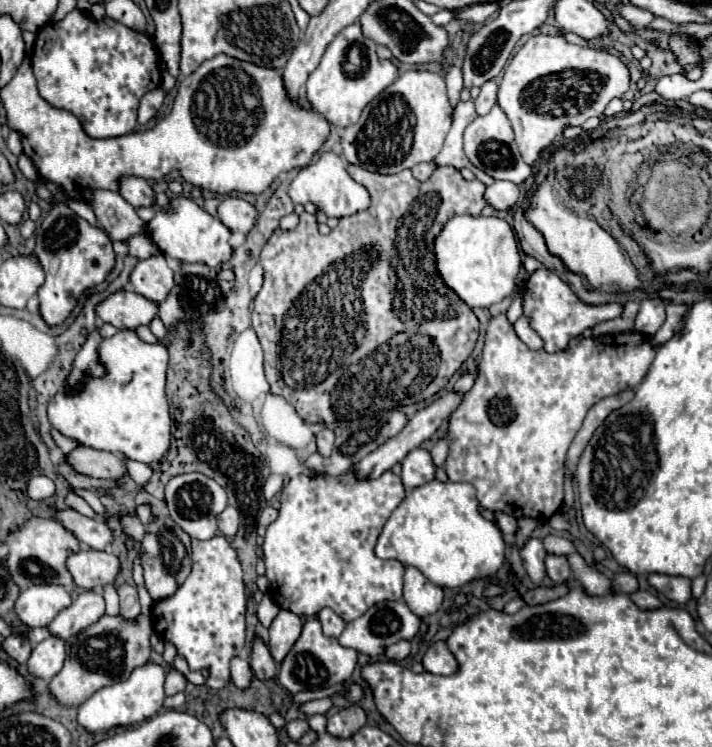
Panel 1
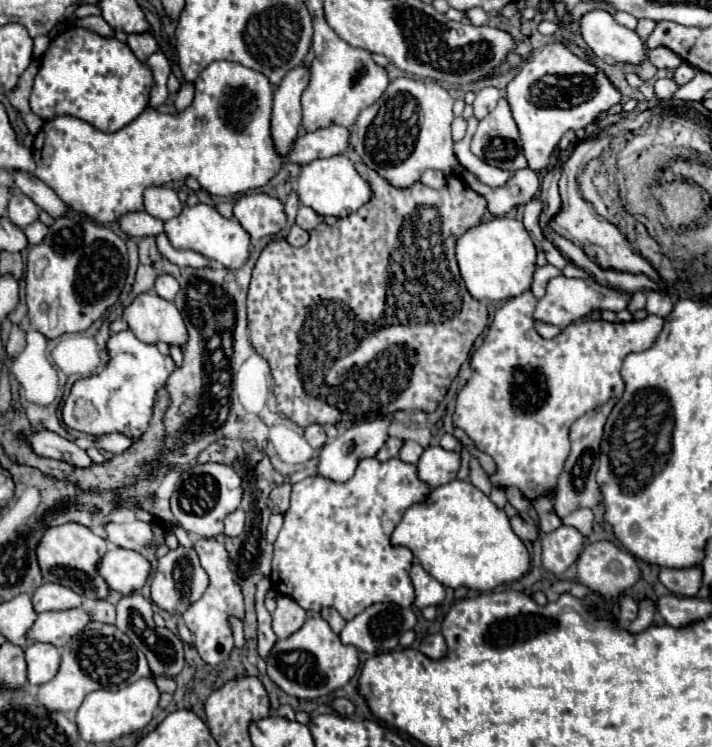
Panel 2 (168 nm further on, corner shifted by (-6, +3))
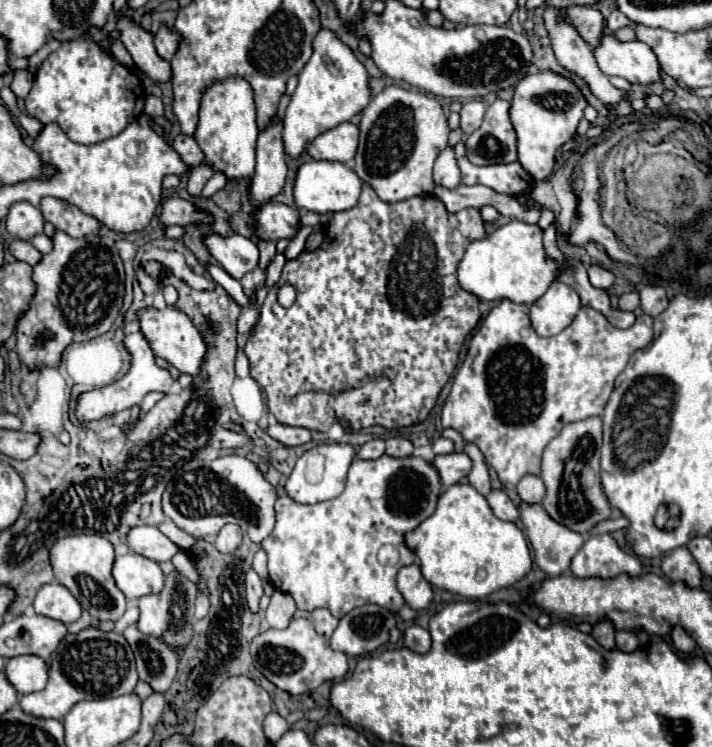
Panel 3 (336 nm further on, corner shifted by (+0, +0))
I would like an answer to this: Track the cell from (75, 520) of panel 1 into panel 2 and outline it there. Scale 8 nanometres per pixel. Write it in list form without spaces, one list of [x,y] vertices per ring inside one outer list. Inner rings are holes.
[[[133,520],[129,524],[107,524],[105,532],[109,536],[109,542],[129,548],[129,550],[143,550],[147,546],[155,546],[153,528],[151,524],[145,524],[141,520]]]

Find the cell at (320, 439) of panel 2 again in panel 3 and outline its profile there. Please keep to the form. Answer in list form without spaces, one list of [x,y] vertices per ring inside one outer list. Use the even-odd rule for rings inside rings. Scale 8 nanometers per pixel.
[[[271,421],[267,433],[277,439],[279,443],[287,445],[287,447],[297,447],[297,445],[305,445],[311,443],[311,431],[309,429],[299,429],[299,427],[289,427],[289,425],[281,425],[277,421]]]

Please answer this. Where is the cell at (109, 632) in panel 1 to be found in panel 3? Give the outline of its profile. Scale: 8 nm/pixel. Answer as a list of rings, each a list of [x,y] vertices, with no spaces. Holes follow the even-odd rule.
[[[83,629],[77,635],[67,635],[51,655],[47,687],[37,693],[23,695],[19,703],[29,715],[63,719],[77,701],[133,693],[137,681],[133,653],[121,635],[113,631],[105,633],[99,629]]]

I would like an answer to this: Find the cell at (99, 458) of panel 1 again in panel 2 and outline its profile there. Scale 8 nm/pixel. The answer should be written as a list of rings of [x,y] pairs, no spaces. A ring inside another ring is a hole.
[[[35,430],[25,434],[33,452],[41,458],[57,458],[65,460],[73,466],[89,466],[91,458],[81,450],[75,442],[51,432],[51,430]]]

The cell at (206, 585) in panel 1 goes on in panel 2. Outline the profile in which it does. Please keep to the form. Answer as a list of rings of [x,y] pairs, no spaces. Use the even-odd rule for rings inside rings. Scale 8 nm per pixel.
[[[201,538],[195,542],[195,550],[197,550],[197,556],[201,558],[201,566],[209,574],[211,582],[209,582],[209,588],[205,590],[203,598],[197,600],[193,606],[189,606],[189,610],[183,614],[183,622],[193,632],[195,648],[201,654],[201,658],[207,664],[219,664],[219,662],[227,660],[233,650],[233,632],[229,628],[227,618],[231,614],[237,618],[243,618],[243,596],[241,596],[239,586],[233,580],[233,572],[229,570],[229,556],[227,556],[227,550],[223,544],[219,544],[213,538]]]

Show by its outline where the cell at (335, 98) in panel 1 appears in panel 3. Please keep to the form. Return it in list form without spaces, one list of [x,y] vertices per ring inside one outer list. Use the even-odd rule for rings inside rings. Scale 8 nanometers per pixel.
[[[323,27],[313,39],[313,55],[299,73],[299,85],[291,95],[283,119],[283,143],[287,155],[299,157],[317,135],[345,121],[351,121],[351,117],[363,111],[369,101],[371,87],[365,65],[345,43],[339,41],[339,37],[331,29]]]

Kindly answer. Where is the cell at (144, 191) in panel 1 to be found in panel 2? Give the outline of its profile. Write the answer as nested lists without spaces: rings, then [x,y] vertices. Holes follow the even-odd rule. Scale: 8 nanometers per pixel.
[[[159,186],[145,190],[145,210],[159,220],[171,220],[181,214],[183,204],[173,188]]]

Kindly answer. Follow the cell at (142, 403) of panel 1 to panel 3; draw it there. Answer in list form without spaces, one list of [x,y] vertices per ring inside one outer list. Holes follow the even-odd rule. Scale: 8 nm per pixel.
[[[133,333],[125,337],[125,347],[131,355],[131,367],[129,371],[119,377],[117,381],[101,387],[101,389],[93,389],[93,391],[85,391],[77,397],[77,407],[75,407],[75,417],[79,423],[91,423],[91,421],[99,421],[107,415],[115,415],[119,411],[131,409],[133,405],[139,405],[143,401],[143,397],[151,391],[171,391],[173,387],[173,377],[169,375],[167,369],[161,369],[155,365],[155,355],[149,347],[149,343],[145,343],[145,337],[141,333]]]

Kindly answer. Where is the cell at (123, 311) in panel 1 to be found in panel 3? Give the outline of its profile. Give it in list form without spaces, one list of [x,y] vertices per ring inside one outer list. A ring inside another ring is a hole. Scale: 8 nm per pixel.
[[[143,307],[137,311],[137,321],[141,323],[141,333],[155,355],[167,359],[181,373],[197,375],[197,367],[201,367],[201,355],[205,355],[205,343],[201,343],[201,335],[197,335],[197,329],[193,327],[187,315],[181,315],[181,311],[177,311],[175,307]]]

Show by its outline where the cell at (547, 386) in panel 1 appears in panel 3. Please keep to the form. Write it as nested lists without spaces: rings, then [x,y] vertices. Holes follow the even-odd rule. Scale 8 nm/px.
[[[503,299],[497,307],[493,307],[493,309],[489,311],[489,315],[487,315],[485,321],[481,323],[479,331],[477,331],[477,333],[473,335],[473,339],[471,339],[471,347],[469,347],[469,353],[467,353],[467,359],[465,359],[465,363],[459,367],[459,371],[457,371],[457,375],[455,375],[455,383],[453,383],[453,387],[451,387],[451,393],[449,393],[449,397],[447,397],[445,405],[443,405],[443,413],[441,413],[443,429],[451,427],[451,429],[459,431],[459,433],[465,437],[465,441],[475,443],[475,445],[481,449],[481,453],[485,455],[487,463],[497,471],[497,477],[499,477],[499,481],[503,483],[503,487],[505,487],[505,489],[515,489],[521,477],[525,477],[525,475],[541,475],[541,457],[543,457],[543,451],[545,451],[545,447],[549,445],[549,441],[559,435],[559,431],[561,431],[561,427],[565,427],[565,423],[573,423],[573,421],[577,421],[577,419],[587,419],[587,417],[593,417],[593,415],[601,415],[601,413],[603,413],[603,409],[605,409],[605,405],[607,405],[607,401],[609,401],[609,395],[611,395],[611,391],[613,391],[615,379],[617,379],[617,375],[625,369],[625,363],[629,361],[629,355],[633,355],[633,351],[637,351],[637,349],[647,347],[651,341],[653,341],[653,317],[649,317],[649,315],[639,315],[637,321],[635,321],[635,325],[631,325],[629,329],[617,329],[617,327],[613,327],[613,325],[605,319],[603,313],[595,311],[593,307],[581,307],[581,311],[579,311],[577,317],[573,319],[573,323],[571,323],[567,329],[563,329],[559,335],[539,337],[539,335],[533,331],[531,323],[529,323],[529,307],[527,307],[527,305],[517,305],[517,303],[509,301],[509,299]]]

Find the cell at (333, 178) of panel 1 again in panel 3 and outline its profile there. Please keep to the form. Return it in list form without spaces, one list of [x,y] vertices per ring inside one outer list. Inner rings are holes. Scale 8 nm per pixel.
[[[309,161],[303,163],[295,179],[295,205],[313,213],[337,213],[357,205],[361,193],[361,179],[345,163],[337,161]]]

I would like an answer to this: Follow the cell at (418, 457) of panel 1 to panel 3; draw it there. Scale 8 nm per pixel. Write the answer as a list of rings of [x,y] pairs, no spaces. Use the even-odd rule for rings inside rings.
[[[447,453],[447,455],[437,455],[431,465],[437,469],[439,479],[443,489],[451,487],[457,483],[461,477],[469,475],[471,471],[471,459],[465,453]]]

